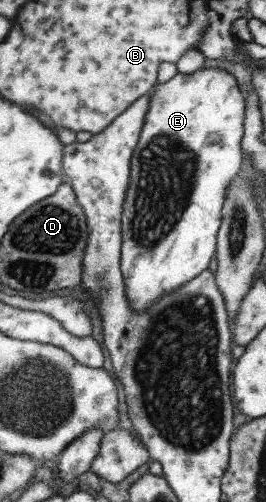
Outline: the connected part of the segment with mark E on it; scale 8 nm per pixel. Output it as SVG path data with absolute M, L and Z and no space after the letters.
M203 68L191 74L176 73L169 81L158 83L150 91L150 110L146 116L146 124L143 127L138 147L133 153L131 164L131 183L127 191L127 199L123 205L123 247L122 247L122 269L126 275L127 294L131 302L131 308L135 312L147 312L155 302L163 300L167 293L173 293L175 289L181 288L187 281L193 280L199 273L205 271L215 249L215 234L217 226L222 224L222 207L225 205L227 187L229 181L235 179L239 174L241 166L240 139L242 138L244 121L244 102L241 92L235 83L233 76L223 69Z

